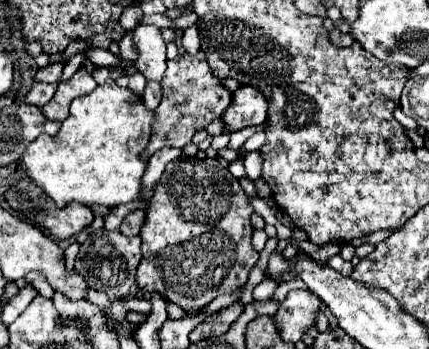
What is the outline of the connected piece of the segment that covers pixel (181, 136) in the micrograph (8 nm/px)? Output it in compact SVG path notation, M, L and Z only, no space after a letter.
M199 51L197 55L185 55L167 61L167 73L161 85L163 97L159 109L155 109L155 119L151 123L151 139L139 155L143 161L147 161L161 147L185 147L187 143L191 143L195 131L205 129L207 123L221 117L221 111L225 111L231 97L231 93L221 87L221 81L211 73L203 51Z

